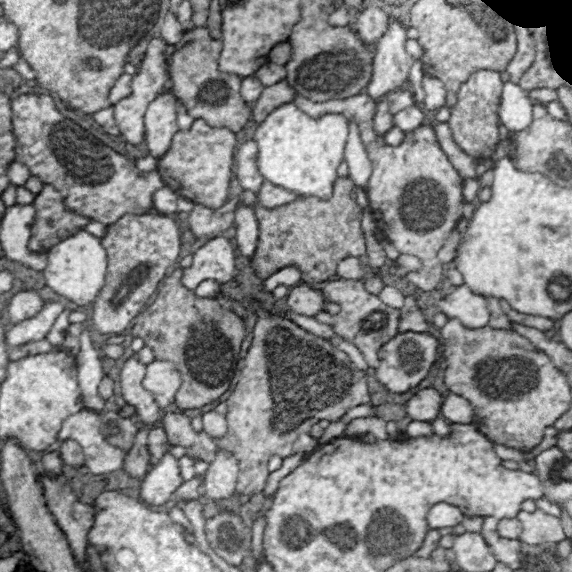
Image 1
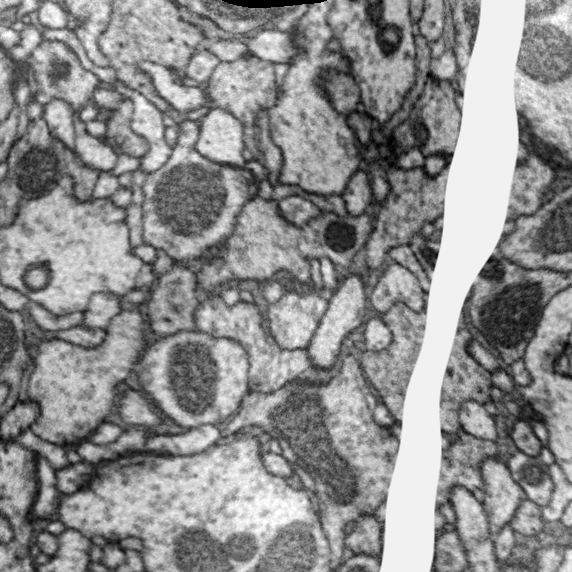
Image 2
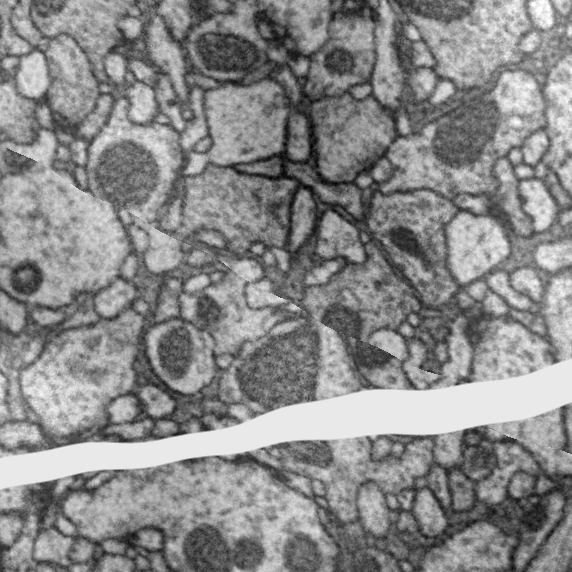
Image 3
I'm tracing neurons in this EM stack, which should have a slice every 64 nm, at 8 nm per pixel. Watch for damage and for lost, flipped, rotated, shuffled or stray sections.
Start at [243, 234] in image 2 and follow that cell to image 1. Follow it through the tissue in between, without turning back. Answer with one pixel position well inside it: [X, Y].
[313, 234]

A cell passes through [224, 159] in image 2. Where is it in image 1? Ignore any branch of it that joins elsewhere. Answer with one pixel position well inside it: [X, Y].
[408, 120]

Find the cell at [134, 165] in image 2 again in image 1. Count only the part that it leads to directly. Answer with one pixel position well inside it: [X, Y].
[529, 233]

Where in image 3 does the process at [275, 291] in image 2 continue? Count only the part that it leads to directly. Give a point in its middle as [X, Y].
[210, 238]

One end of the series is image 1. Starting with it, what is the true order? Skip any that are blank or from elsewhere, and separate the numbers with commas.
1, 3, 2

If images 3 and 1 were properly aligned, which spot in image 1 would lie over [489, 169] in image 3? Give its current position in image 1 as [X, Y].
[60, 196]

